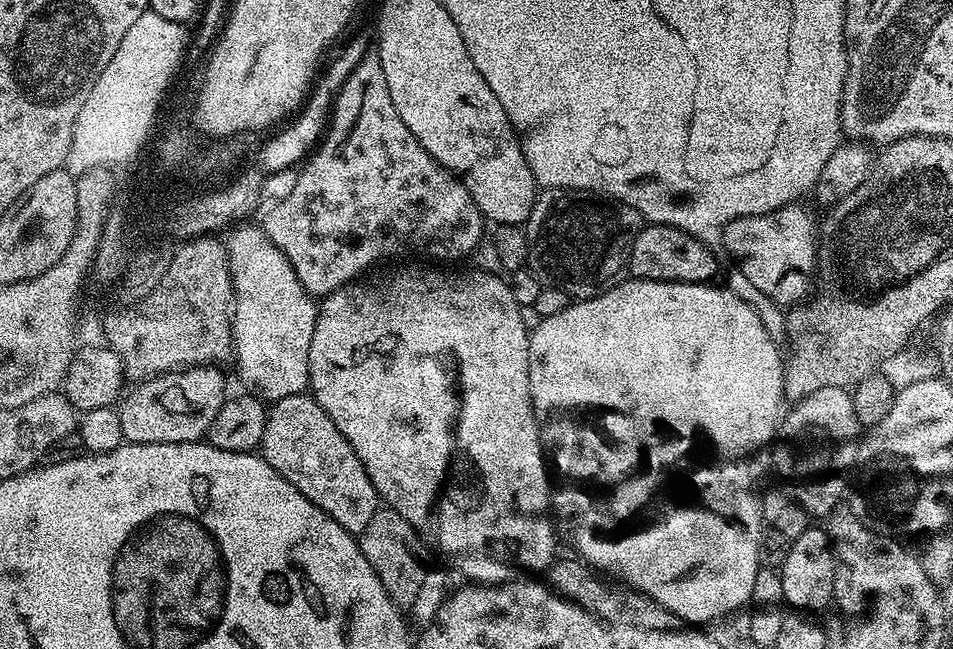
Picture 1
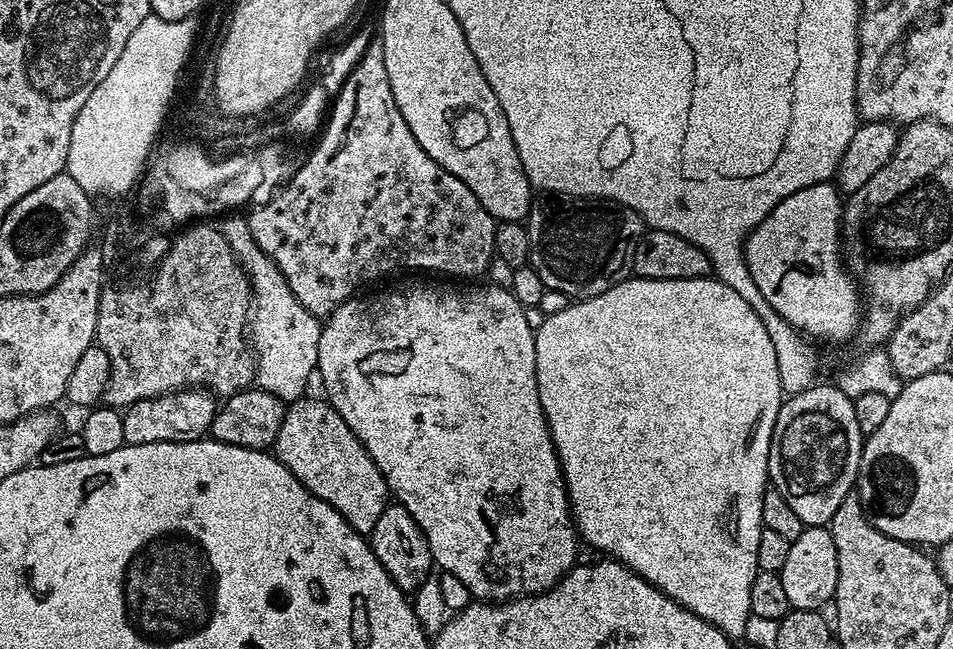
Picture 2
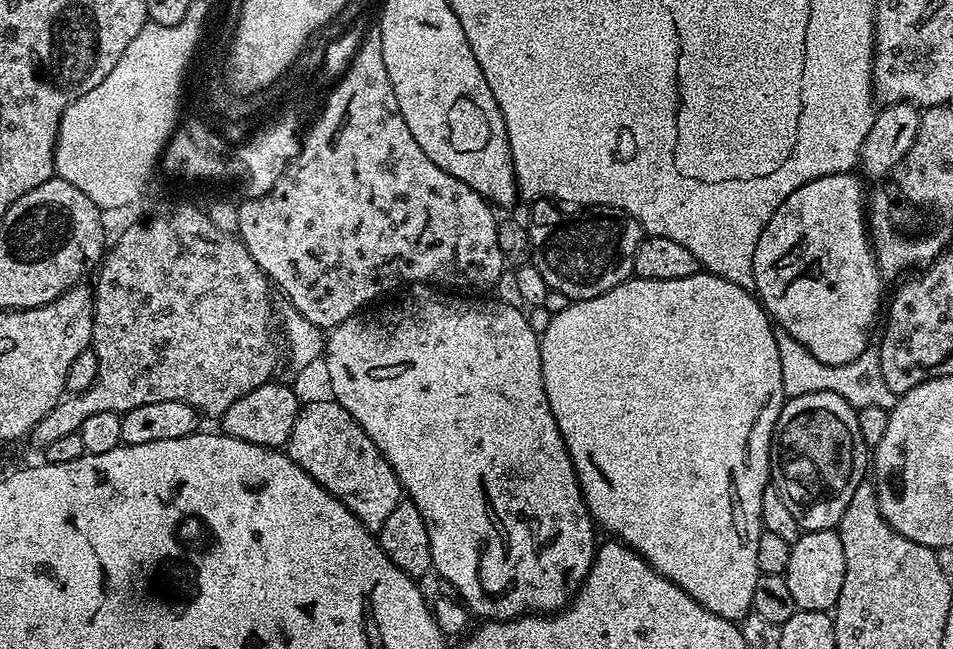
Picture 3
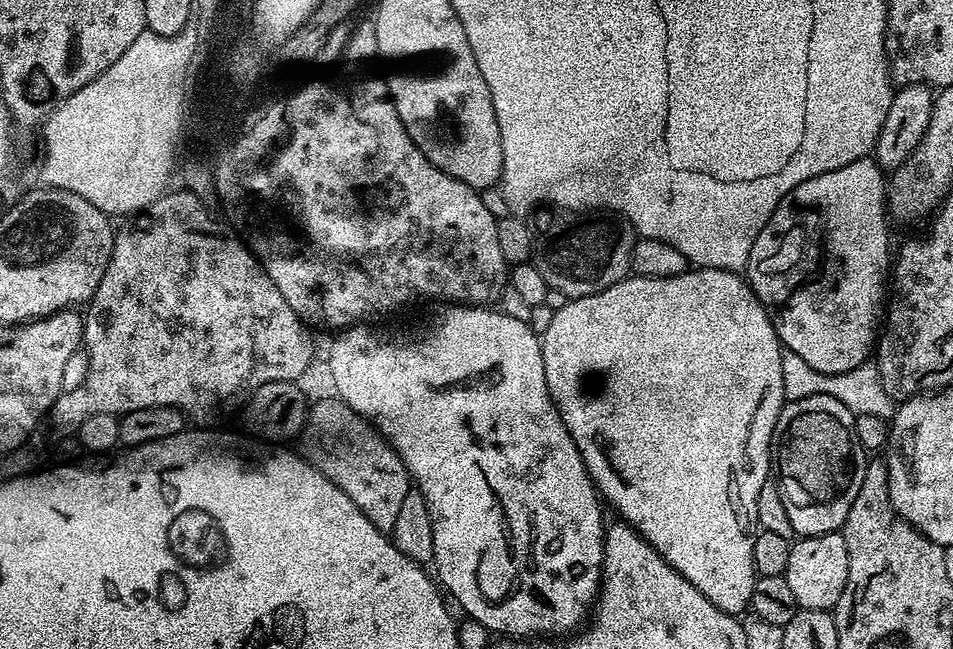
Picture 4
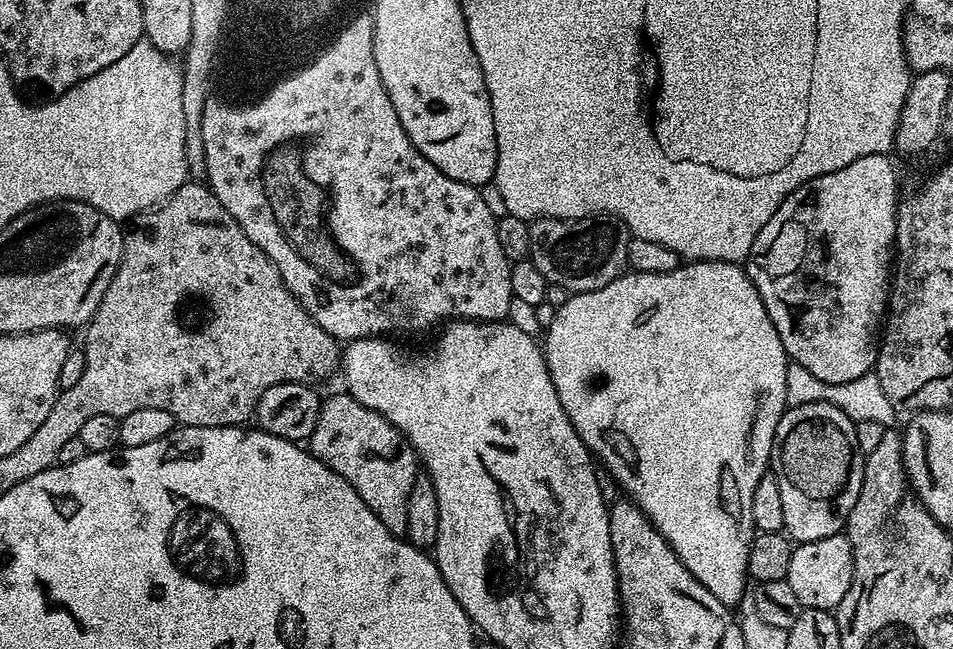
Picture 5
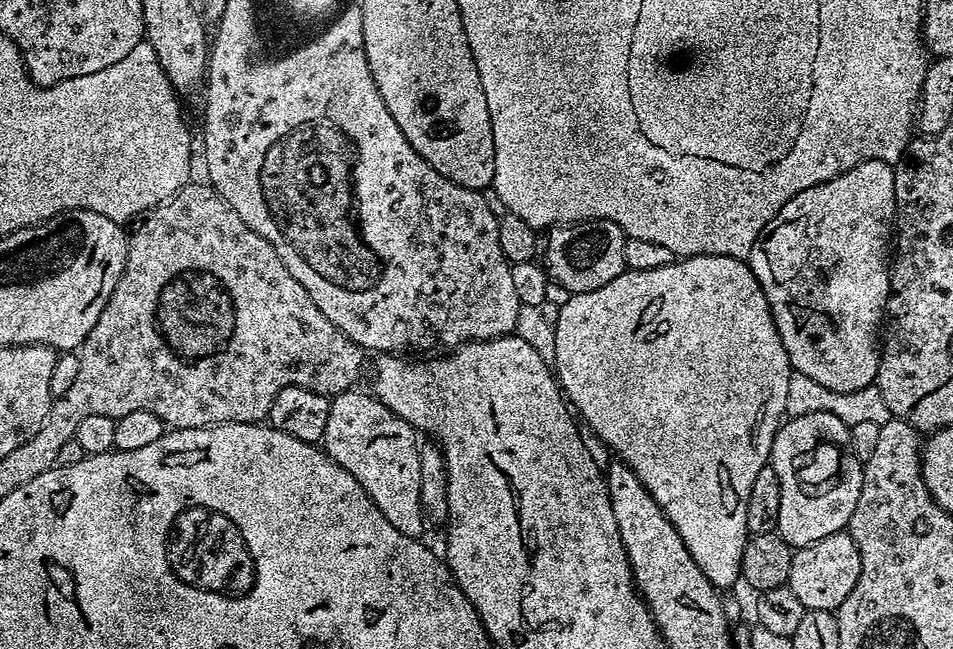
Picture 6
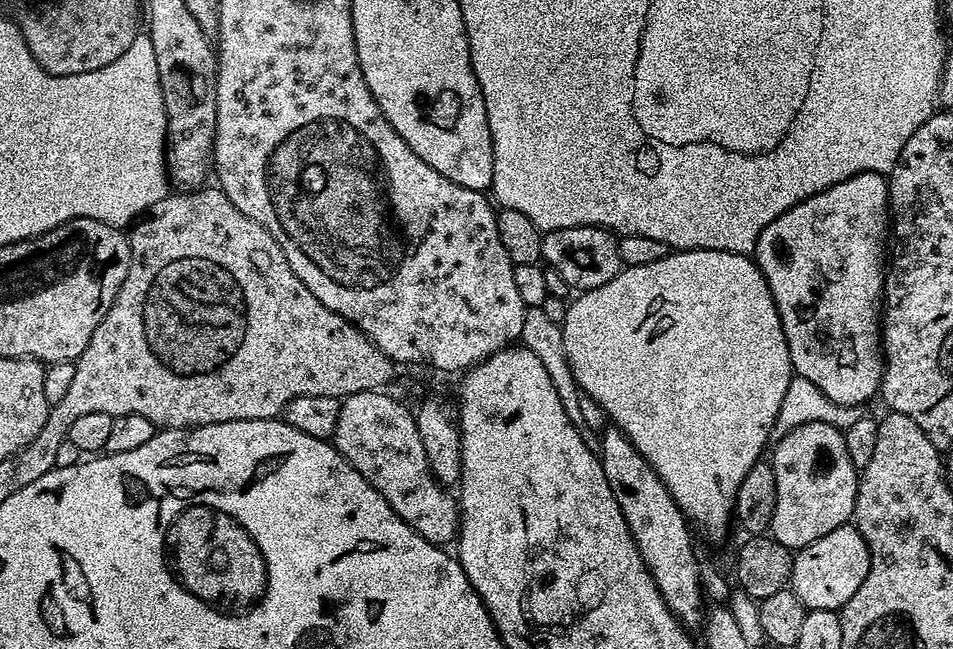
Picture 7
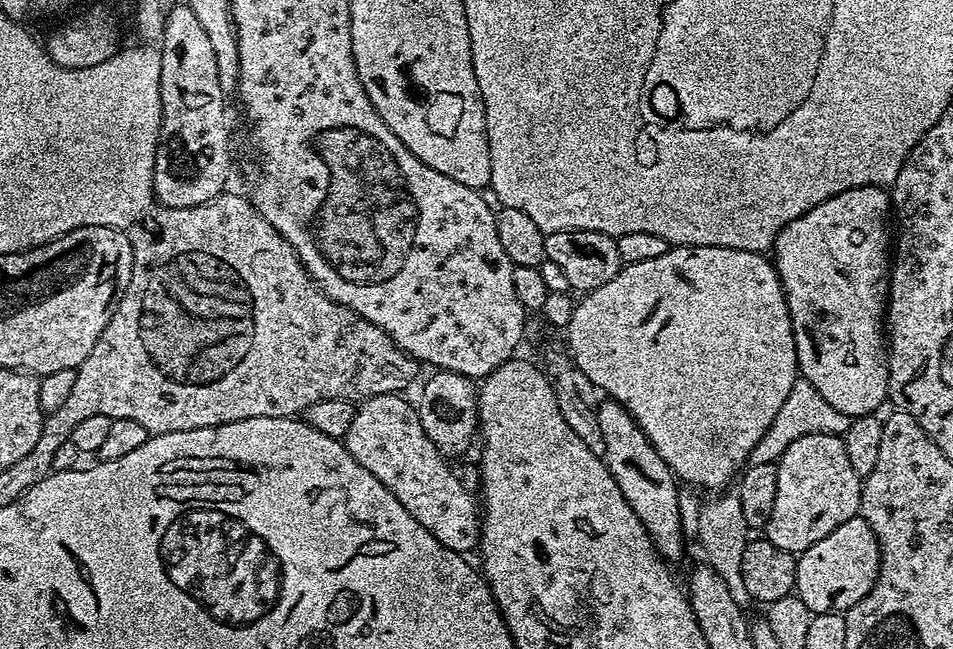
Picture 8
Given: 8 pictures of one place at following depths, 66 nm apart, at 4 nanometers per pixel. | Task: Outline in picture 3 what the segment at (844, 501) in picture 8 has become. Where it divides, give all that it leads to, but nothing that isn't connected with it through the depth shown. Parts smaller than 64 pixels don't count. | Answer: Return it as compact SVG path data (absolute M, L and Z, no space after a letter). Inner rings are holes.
M810 392L785 399L776 419L776 429L772 432L768 467L771 483L775 484L778 494L782 494L782 502L786 502L790 514L794 514L794 522L798 522L804 532L835 529L839 525L840 515L844 512L842 501L850 488L848 479L851 478L852 467L856 464L856 444L860 443L856 408L847 404L838 394Z

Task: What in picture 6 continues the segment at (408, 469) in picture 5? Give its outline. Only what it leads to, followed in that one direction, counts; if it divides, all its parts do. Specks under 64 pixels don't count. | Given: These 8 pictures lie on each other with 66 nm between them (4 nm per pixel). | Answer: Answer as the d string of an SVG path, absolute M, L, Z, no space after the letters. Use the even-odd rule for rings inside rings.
M360 391L339 392L331 397L330 418L326 418L322 441L324 452L331 460L338 462L342 470L350 470L350 474L358 478L358 486L370 494L378 510L386 514L392 526L407 536L423 537L426 521L420 501L422 462L418 433L371 391Z

